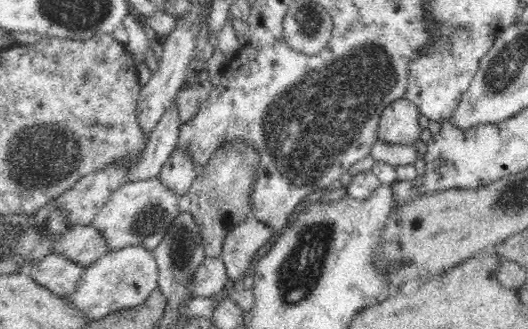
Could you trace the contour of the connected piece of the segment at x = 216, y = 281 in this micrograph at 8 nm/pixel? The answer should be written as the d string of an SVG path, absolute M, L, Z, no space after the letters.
M206 257L188 284L191 297L212 297L226 285L227 269L221 257Z

